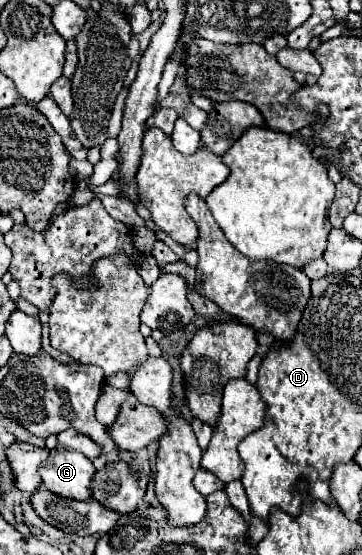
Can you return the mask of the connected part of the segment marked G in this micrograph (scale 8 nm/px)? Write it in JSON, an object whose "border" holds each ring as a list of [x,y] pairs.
{"border":[[[55,446],[45,462],[39,464],[39,474],[49,492],[63,498],[89,500],[89,484],[95,474],[95,466],[87,456],[77,450]]]}

